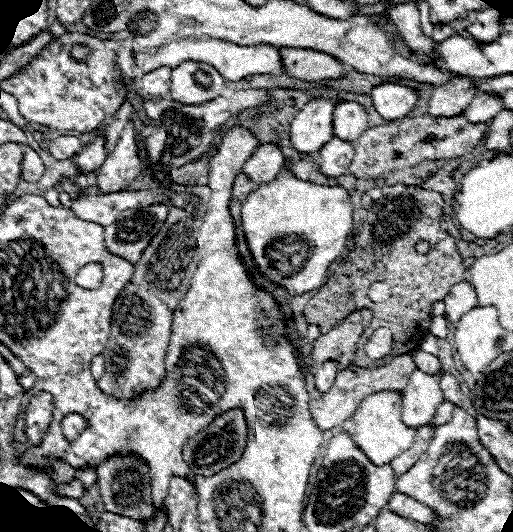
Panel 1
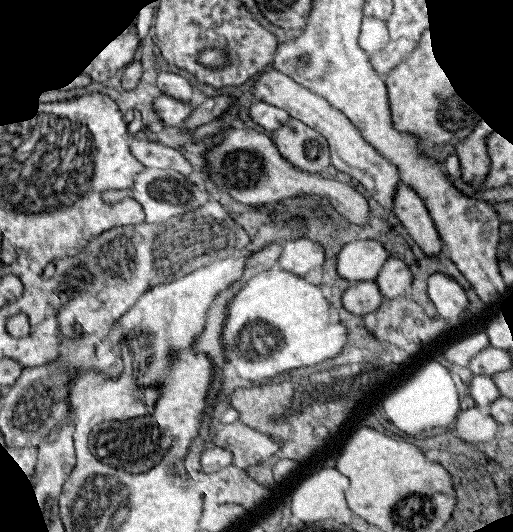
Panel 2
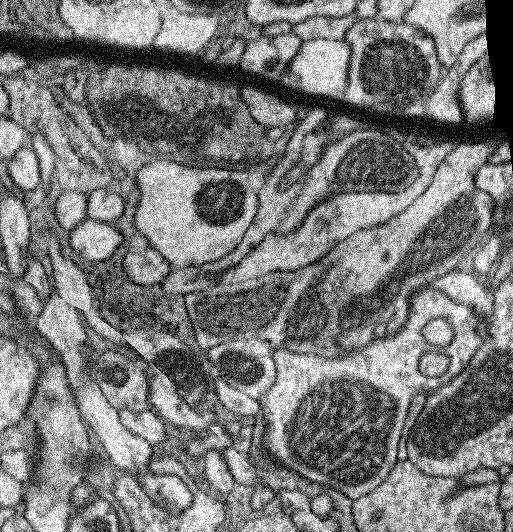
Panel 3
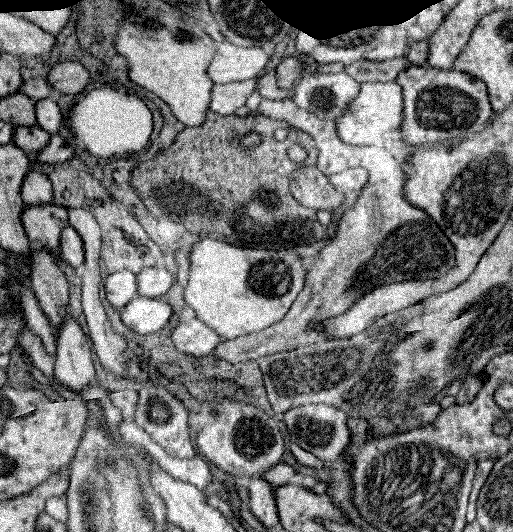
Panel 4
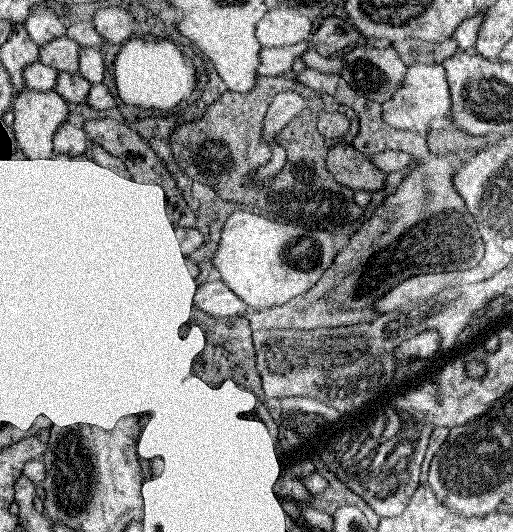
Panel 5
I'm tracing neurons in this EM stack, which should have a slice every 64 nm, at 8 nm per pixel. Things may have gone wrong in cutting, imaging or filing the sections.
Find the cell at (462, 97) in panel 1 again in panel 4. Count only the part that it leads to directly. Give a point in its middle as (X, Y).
(43, 224)

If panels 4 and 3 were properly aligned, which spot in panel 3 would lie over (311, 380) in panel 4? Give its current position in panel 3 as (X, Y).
(243, 316)

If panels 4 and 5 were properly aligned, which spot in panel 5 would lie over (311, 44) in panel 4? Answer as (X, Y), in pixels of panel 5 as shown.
(354, 15)

